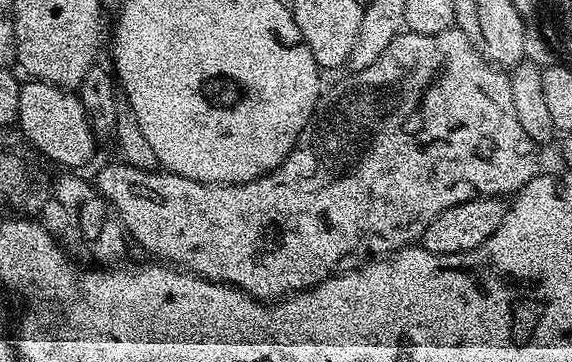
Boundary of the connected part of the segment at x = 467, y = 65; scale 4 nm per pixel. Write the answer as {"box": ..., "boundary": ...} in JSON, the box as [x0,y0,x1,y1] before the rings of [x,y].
{"box":[93,29,540,301],"boundary":[[[452,29],[445,33],[422,35],[416,31],[404,30],[403,34],[391,42],[389,49],[385,49],[385,53],[373,61],[373,65],[364,71],[351,73],[348,79],[341,80],[328,95],[326,92],[325,101],[320,102],[313,121],[299,134],[295,147],[287,154],[282,165],[273,168],[267,175],[251,179],[248,183],[198,183],[189,177],[172,175],[166,169],[146,171],[118,161],[101,168],[93,178],[93,186],[113,208],[117,219],[127,226],[128,233],[151,254],[148,256],[179,269],[186,268],[190,274],[197,275],[200,279],[237,287],[260,301],[278,301],[297,291],[307,291],[330,279],[332,275],[362,267],[376,257],[418,244],[425,229],[429,229],[432,221],[445,213],[445,209],[480,197],[514,196],[540,174],[539,151],[540,144],[534,143],[517,121],[517,112],[513,110],[510,74],[494,63],[487,62],[463,31]]]}

